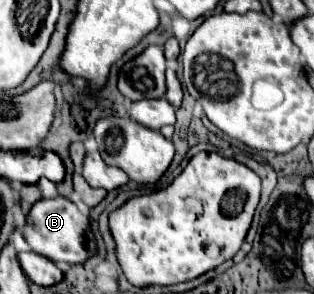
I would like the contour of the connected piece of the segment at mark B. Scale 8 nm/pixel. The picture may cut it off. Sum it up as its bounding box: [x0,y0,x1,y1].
[24,197,90,263]

